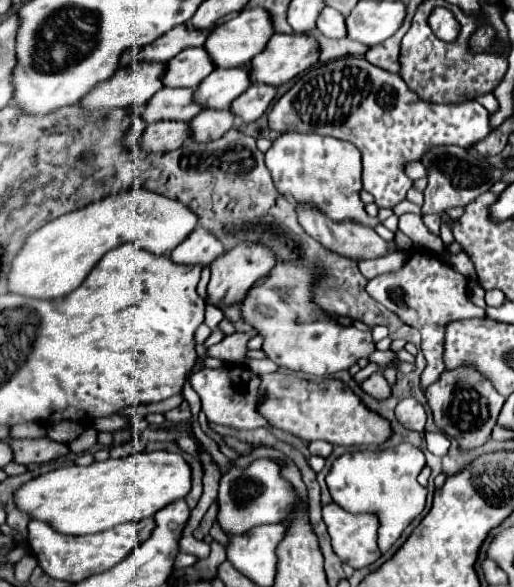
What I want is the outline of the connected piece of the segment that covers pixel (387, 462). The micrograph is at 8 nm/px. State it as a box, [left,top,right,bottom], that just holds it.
[325,443,427,551]

